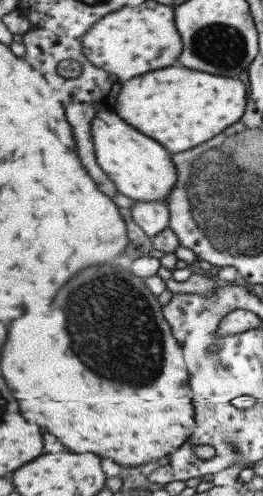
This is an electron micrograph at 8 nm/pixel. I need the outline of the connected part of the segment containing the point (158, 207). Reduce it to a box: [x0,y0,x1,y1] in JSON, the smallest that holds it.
[131,200,169,238]

